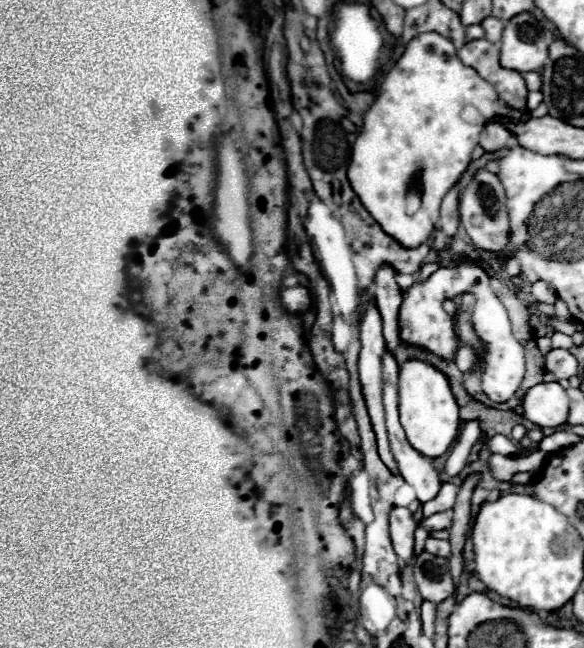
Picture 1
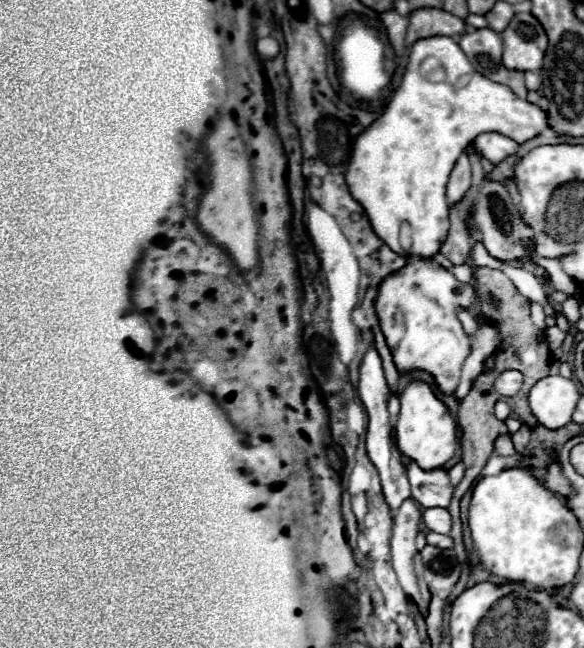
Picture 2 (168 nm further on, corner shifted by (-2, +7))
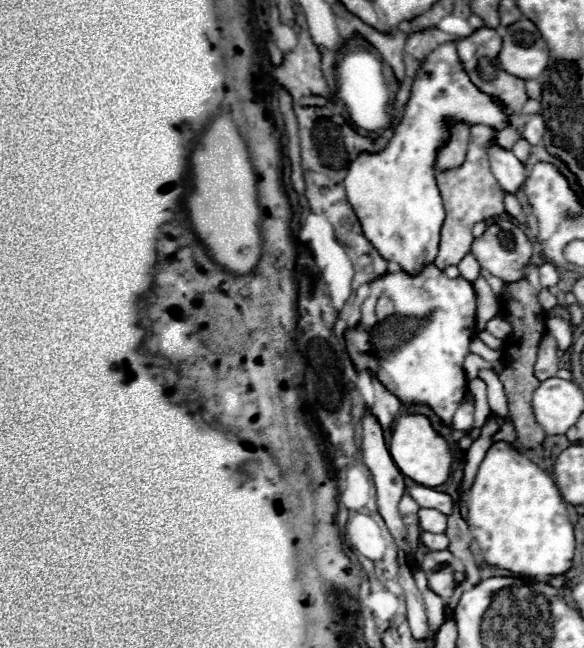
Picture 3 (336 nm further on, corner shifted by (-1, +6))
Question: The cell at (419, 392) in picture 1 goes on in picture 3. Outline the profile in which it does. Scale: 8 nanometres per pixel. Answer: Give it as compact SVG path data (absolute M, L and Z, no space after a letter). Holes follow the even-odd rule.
M402 414L394 426L388 448L390 448L390 454L396 462L396 466L400 468L400 472L418 484L436 488L450 476L450 468L454 462L452 450L446 442L446 438L438 436L438 432L432 428L430 418L424 414Z

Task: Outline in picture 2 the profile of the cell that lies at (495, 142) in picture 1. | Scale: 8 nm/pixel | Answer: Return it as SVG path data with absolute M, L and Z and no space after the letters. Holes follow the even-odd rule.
M481 133L477 135L475 143L477 143L477 149L483 153L483 157L493 165L505 161L507 157L519 151L519 145L501 133Z

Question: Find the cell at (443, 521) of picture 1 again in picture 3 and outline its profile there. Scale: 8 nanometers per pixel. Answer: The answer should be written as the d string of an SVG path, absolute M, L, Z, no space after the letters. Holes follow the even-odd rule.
M422 508L418 512L418 518L420 518L420 528L426 530L426 532L436 532L436 534L442 534L446 532L446 526L448 526L448 516L438 512L438 510L430 510L430 508Z

